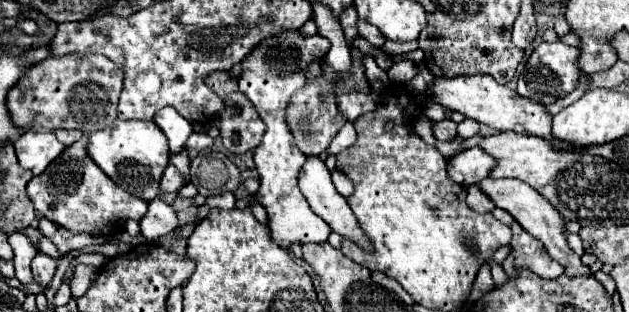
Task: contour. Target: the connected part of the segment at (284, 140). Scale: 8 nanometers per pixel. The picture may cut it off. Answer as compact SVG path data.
M298 29L278 31L268 39L262 39L244 59L242 73L238 77L240 91L252 101L260 119L266 123L262 143L254 149L254 163L260 175L258 201L268 213L268 227L274 243L288 249L290 243L324 243L330 235L330 227L318 215L312 213L308 201L298 189L298 171L306 161L306 155L298 149L296 139L286 123L286 109L292 95L306 85L306 71L312 61L318 61L330 49L330 41L320 35L306 37Z

